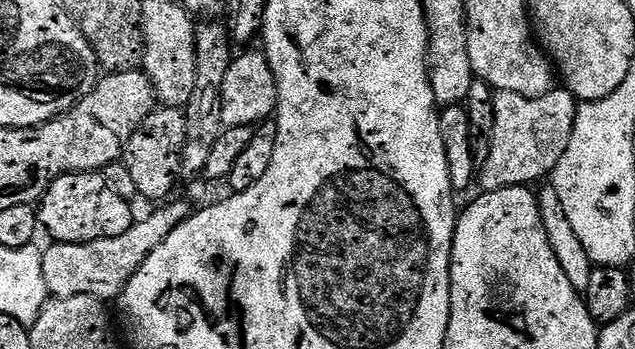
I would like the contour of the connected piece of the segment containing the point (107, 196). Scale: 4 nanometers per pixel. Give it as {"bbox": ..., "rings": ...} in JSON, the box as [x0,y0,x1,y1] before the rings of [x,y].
{"bbox":[38,173,129,245],"rings":[[[67,173],[53,181],[38,202],[38,221],[48,228],[51,240],[65,245],[81,245],[84,241],[98,241],[102,237],[117,237],[126,232],[129,226],[129,206],[125,198],[115,197],[108,189],[100,189],[95,193],[95,176],[83,178],[88,189],[79,189],[75,185],[77,174]]]}

